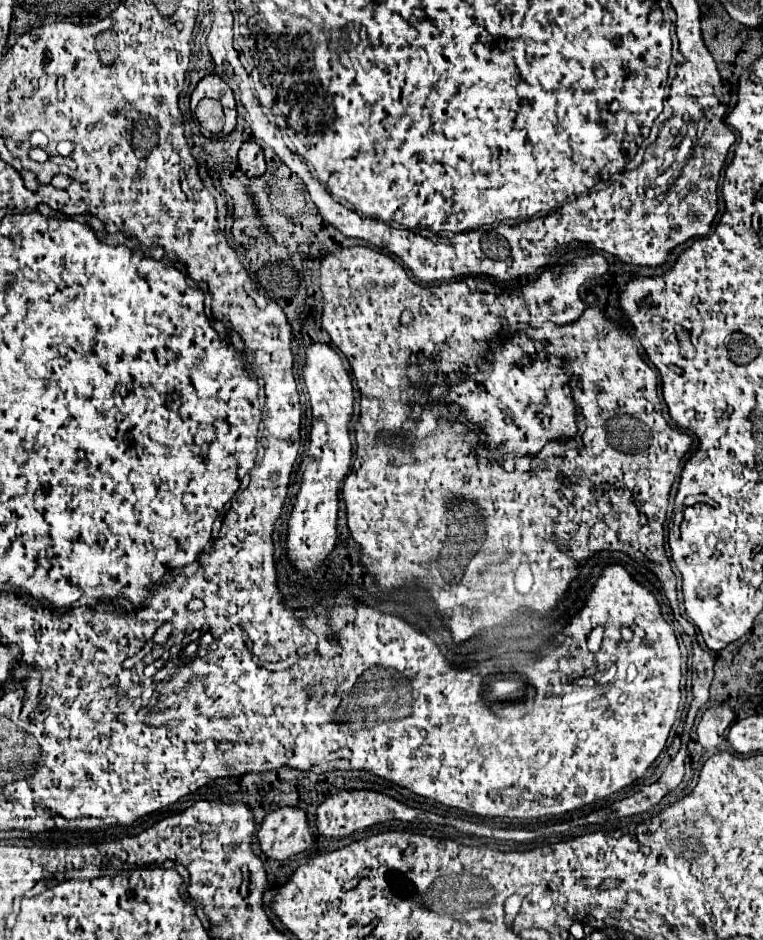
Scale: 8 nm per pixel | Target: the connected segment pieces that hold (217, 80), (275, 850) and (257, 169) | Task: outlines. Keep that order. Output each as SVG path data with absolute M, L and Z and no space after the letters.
M214 74L204 76L198 82L196 90L192 92L192 108L196 108L202 98L220 100L220 104L224 106L224 114L226 114L226 124L224 124L222 136L228 136L236 128L236 102L234 102L234 94L232 94L230 86L220 76L214 76Z
M284 806L268 812L258 828L258 844L268 858L288 860L314 846L306 812Z
M244 142L242 144L242 148L238 152L238 162L240 162L240 170L248 178L258 178L266 170L262 148L256 142Z

